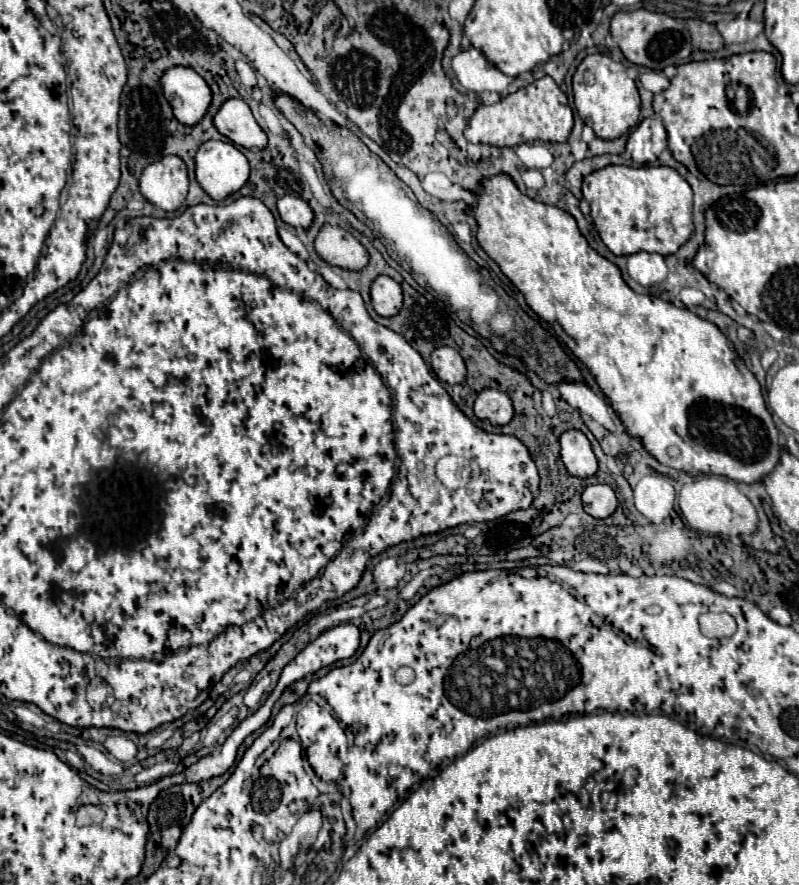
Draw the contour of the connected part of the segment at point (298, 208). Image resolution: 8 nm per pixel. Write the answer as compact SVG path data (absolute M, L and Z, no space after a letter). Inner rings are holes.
M280 196L276 200L276 208L278 208L278 214L280 218L290 224L290 226L302 226L302 228L308 228L312 224L312 210L310 206L302 200L302 198L296 198L296 196Z

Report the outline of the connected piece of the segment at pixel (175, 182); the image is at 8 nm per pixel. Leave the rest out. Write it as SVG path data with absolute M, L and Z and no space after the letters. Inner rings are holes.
M176 156L150 164L140 176L140 192L160 210L178 210L188 194L186 164Z

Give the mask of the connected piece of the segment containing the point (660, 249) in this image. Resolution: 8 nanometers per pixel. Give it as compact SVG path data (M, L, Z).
M606 166L584 178L584 198L590 204L594 228L616 256L636 252L674 254L694 232L692 188L668 166Z

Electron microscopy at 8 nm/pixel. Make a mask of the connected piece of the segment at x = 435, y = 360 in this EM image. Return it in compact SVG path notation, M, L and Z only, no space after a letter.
M440 346L430 354L430 366L434 374L448 382L448 384L460 384L466 378L466 366L458 350L450 346Z

